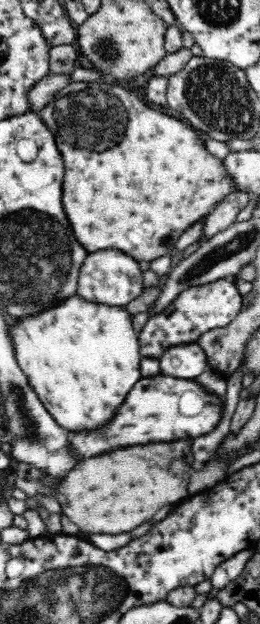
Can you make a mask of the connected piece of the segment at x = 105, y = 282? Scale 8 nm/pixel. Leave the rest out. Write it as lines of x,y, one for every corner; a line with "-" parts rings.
97,251
89,253
81,267
81,275
78,277
79,285
76,293
85,301
103,303
110,306
125,307
141,295
143,288
143,271
139,269
137,261
121,251

